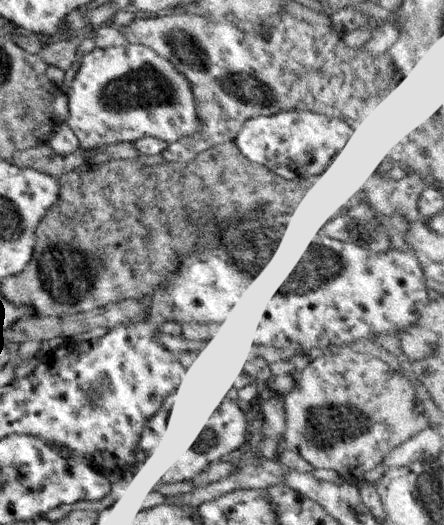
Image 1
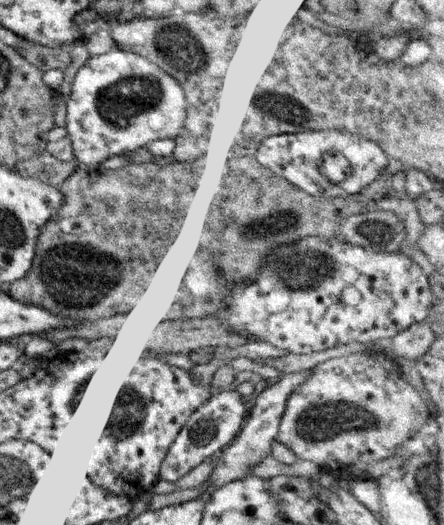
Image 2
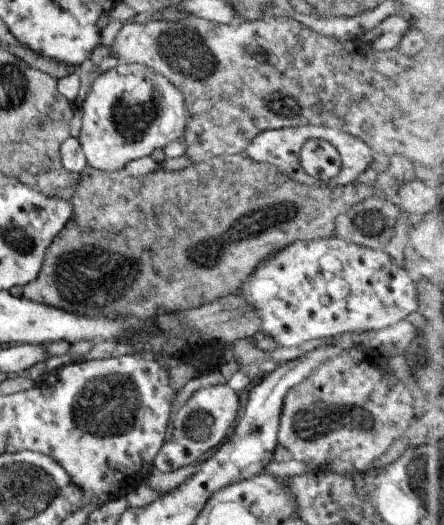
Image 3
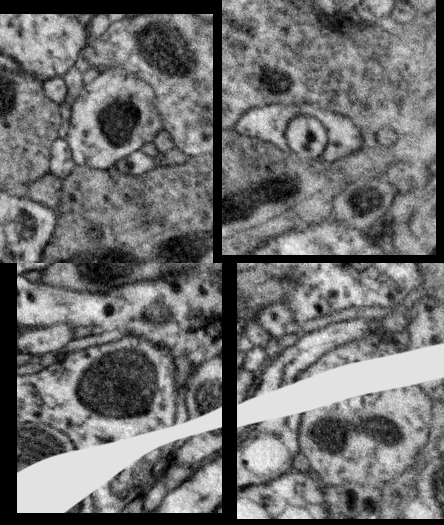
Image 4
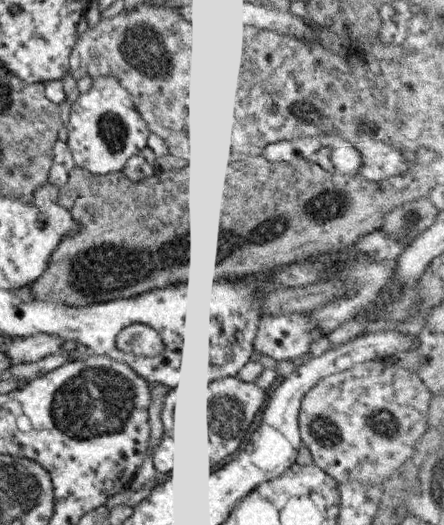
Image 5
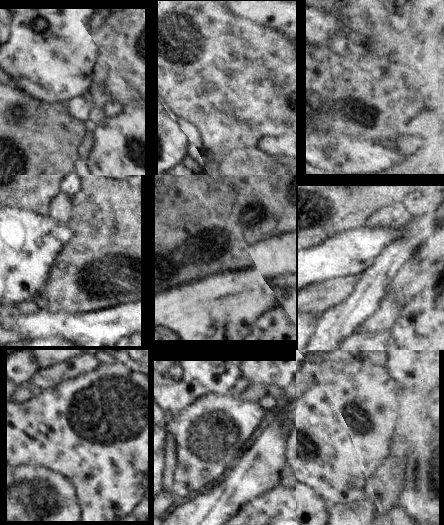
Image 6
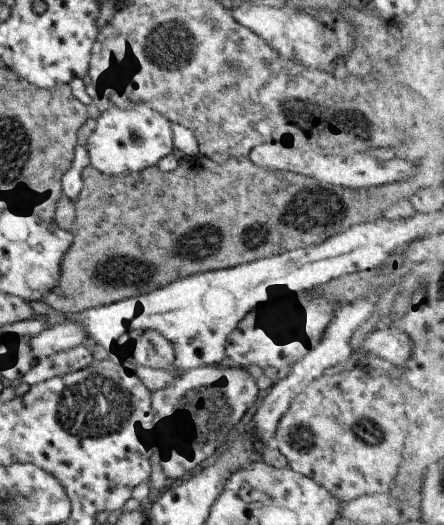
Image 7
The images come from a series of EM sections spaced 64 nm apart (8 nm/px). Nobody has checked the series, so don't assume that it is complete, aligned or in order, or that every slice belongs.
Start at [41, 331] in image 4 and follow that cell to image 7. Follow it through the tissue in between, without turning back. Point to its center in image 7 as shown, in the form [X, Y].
[63, 336]

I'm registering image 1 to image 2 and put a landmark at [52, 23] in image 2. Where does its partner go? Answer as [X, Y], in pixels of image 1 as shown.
[54, 21]

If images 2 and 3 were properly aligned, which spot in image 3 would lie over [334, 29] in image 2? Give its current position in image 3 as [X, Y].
[321, 22]

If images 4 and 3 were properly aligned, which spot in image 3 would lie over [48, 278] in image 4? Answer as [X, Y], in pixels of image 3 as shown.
[33, 293]

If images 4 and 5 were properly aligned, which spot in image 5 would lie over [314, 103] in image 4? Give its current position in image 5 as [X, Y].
[336, 130]

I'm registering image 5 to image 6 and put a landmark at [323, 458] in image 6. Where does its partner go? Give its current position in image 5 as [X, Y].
[342, 447]

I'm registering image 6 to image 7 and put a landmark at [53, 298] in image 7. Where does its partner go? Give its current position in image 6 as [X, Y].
[51, 303]

